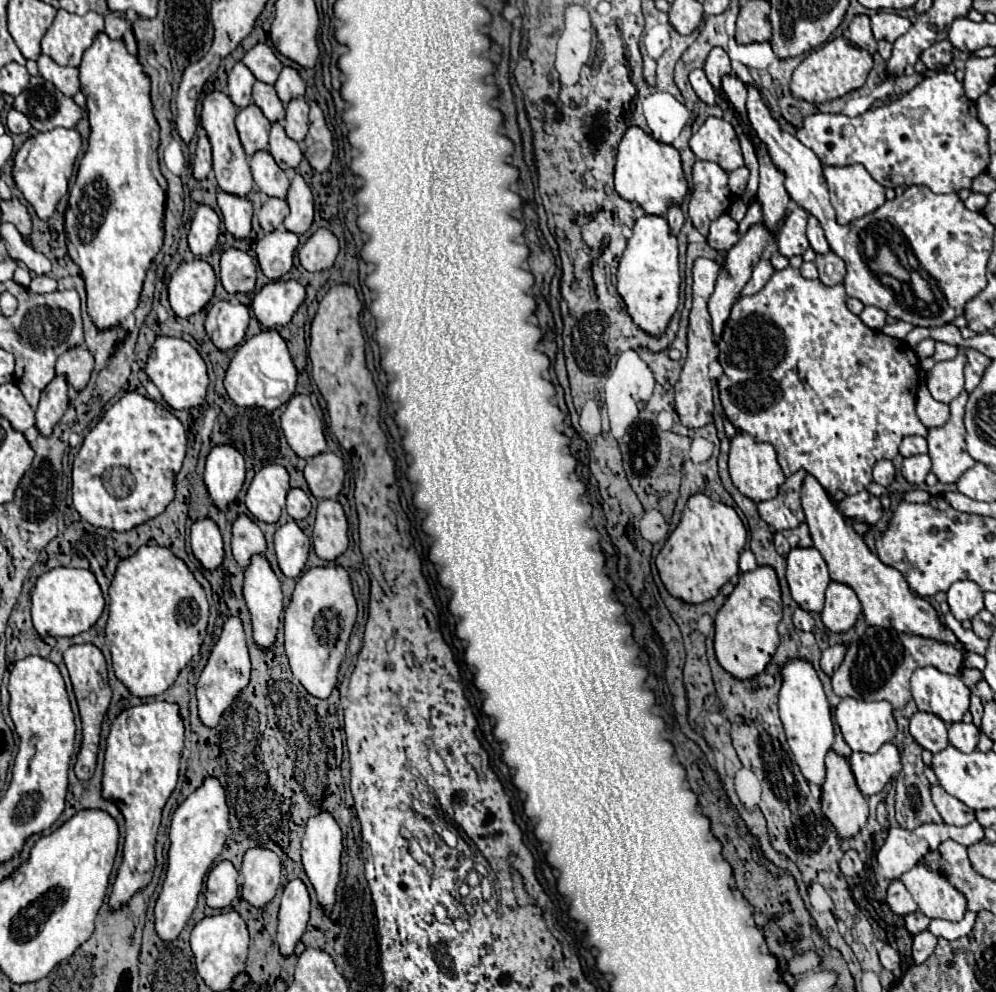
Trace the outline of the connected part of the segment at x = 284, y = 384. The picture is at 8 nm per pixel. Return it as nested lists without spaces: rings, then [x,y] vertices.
[[[261,331],[259,335],[245,341],[231,359],[231,365],[225,375],[225,389],[229,397],[241,407],[277,409],[293,397],[295,385],[297,369],[291,361],[285,341],[279,337],[277,331]]]

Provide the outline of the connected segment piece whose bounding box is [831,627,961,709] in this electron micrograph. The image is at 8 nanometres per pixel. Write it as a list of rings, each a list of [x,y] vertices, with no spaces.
[[[867,627],[867,631],[849,645],[841,667],[831,677],[831,685],[839,697],[853,697],[861,701],[889,701],[893,709],[903,709],[911,699],[911,673],[917,667],[927,665],[937,667],[941,673],[955,675],[961,665],[961,651],[955,645],[937,639],[899,633],[895,629]]]

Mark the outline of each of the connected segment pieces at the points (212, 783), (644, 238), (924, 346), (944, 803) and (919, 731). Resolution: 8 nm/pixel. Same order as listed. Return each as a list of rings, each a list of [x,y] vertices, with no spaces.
[[[205,779],[199,789],[195,789],[175,811],[169,839],[171,847],[167,853],[167,875],[155,903],[155,933],[163,941],[177,941],[187,921],[191,919],[197,897],[203,887],[203,879],[209,865],[221,853],[229,833],[229,807],[225,803],[225,791],[217,779]]]
[[[643,215],[633,225],[633,237],[627,241],[617,269],[617,291],[627,305],[633,323],[651,337],[663,337],[673,313],[679,307],[681,275],[677,259],[677,239],[669,235],[667,219]]]
[[[933,339],[921,341],[921,343],[915,347],[915,353],[917,353],[917,357],[919,357],[921,361],[927,359],[927,357],[933,357],[933,353],[935,353],[935,341],[933,341]]]
[[[931,785],[931,797],[947,825],[967,825],[975,819],[975,811],[965,807],[965,803],[959,799],[951,797],[941,785]]]
[[[917,711],[911,717],[911,735],[923,749],[929,749],[931,753],[949,747],[947,725],[933,713]]]

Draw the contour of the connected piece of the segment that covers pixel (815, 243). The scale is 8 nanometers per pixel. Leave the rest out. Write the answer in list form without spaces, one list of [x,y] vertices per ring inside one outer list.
[[[813,215],[809,217],[809,223],[807,223],[807,239],[809,239],[811,249],[813,249],[815,253],[825,255],[825,253],[829,253],[829,251],[831,251],[831,249],[829,249],[827,239],[825,239],[825,235],[823,235],[823,229],[821,229],[819,221],[817,221]]]

